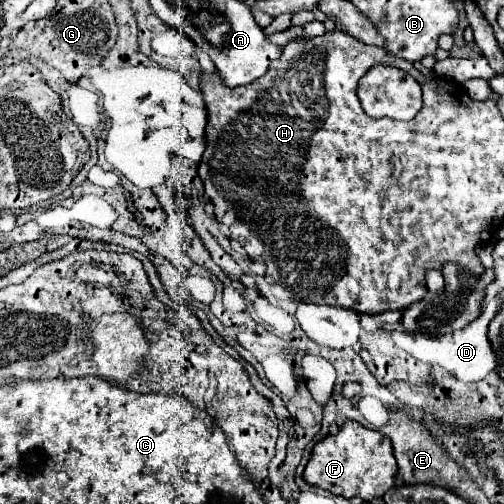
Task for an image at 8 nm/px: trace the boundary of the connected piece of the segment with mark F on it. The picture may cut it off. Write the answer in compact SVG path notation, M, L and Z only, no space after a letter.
M349 420L339 428L337 434L325 436L313 446L303 478L307 484L329 490L331 494L339 494L345 498L359 496L365 502L371 502L373 498L381 498L393 486L397 462L391 448L391 440L385 438L385 434Z

